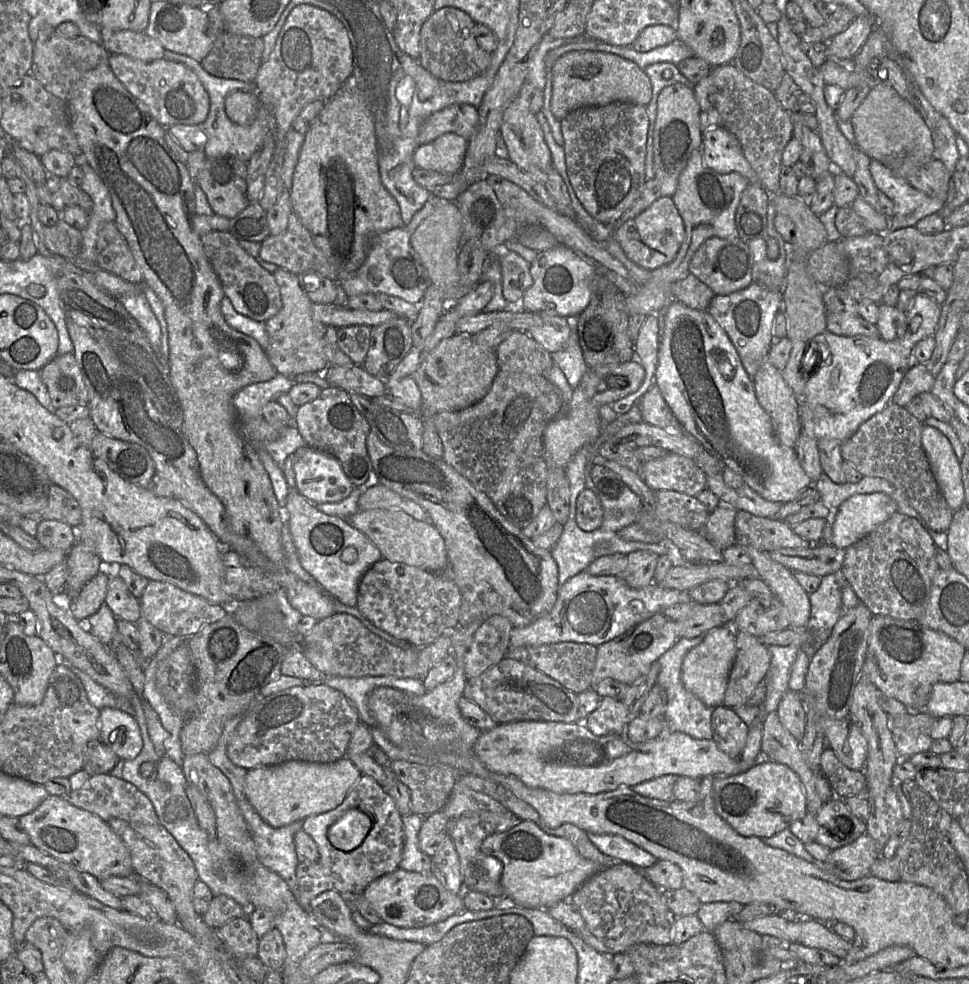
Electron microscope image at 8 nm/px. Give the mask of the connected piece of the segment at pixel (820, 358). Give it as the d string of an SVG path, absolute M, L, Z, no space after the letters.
M917 292L906 312L906 317L907 331L902 338L895 340L885 341L880 336L841 336L826 330L810 341L806 353L815 343L814 348L823 345L827 352L826 350L819 350L820 355L817 355L817 352L810 355L812 366L811 372L808 374L809 381L806 384L804 397L798 403L801 431L816 441L833 439L842 443L849 439L863 422L882 411L891 402L905 373L914 363L914 346L923 338L934 335L940 317L940 305L936 304L929 296Z

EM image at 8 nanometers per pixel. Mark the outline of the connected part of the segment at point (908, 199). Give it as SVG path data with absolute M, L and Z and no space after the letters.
M871 159L869 170L876 187L888 196L894 205L893 215L888 218L888 231L913 227L922 218L941 214L946 209L946 201L930 197L914 188L881 162Z

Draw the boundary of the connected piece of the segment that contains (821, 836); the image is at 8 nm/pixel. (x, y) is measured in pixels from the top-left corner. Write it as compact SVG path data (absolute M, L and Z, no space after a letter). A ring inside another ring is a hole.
M834 797L824 803L816 813L816 821L819 825L816 842L828 847L830 850L840 848L853 842L859 836L867 832L867 823L856 817L847 806L843 798ZM853 823L855 828L850 826L847 832L842 826ZM853 831L851 836L848 836ZM835 832L836 835L832 835Z

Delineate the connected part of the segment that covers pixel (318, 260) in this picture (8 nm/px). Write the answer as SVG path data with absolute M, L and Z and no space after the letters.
M293 212L289 214L288 225L283 233L270 235L260 244L258 258L266 262L297 276L304 271L314 270L337 281L339 272L315 246L310 232Z

